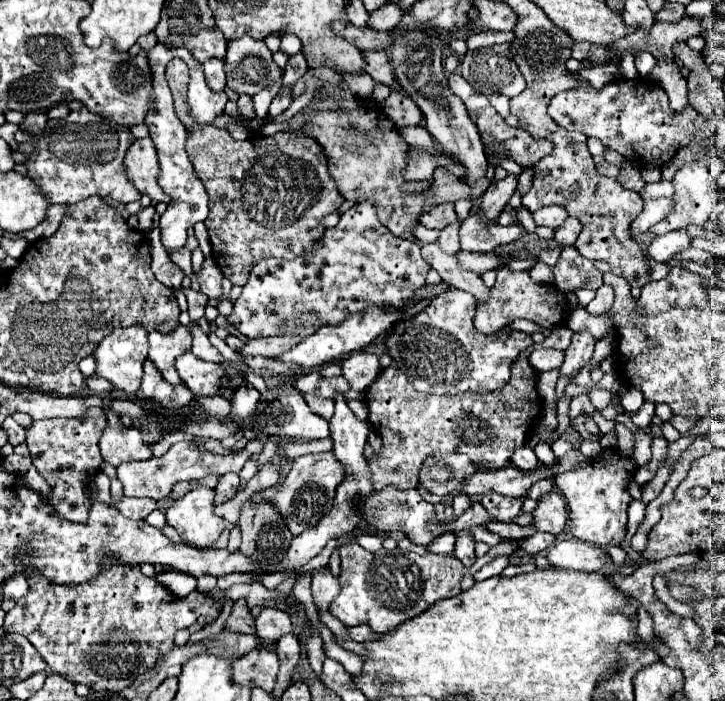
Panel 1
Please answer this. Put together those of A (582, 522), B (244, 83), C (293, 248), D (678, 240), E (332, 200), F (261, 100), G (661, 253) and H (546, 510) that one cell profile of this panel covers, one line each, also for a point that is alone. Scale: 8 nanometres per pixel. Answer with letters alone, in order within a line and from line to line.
A
B
C E
D G
F
H

